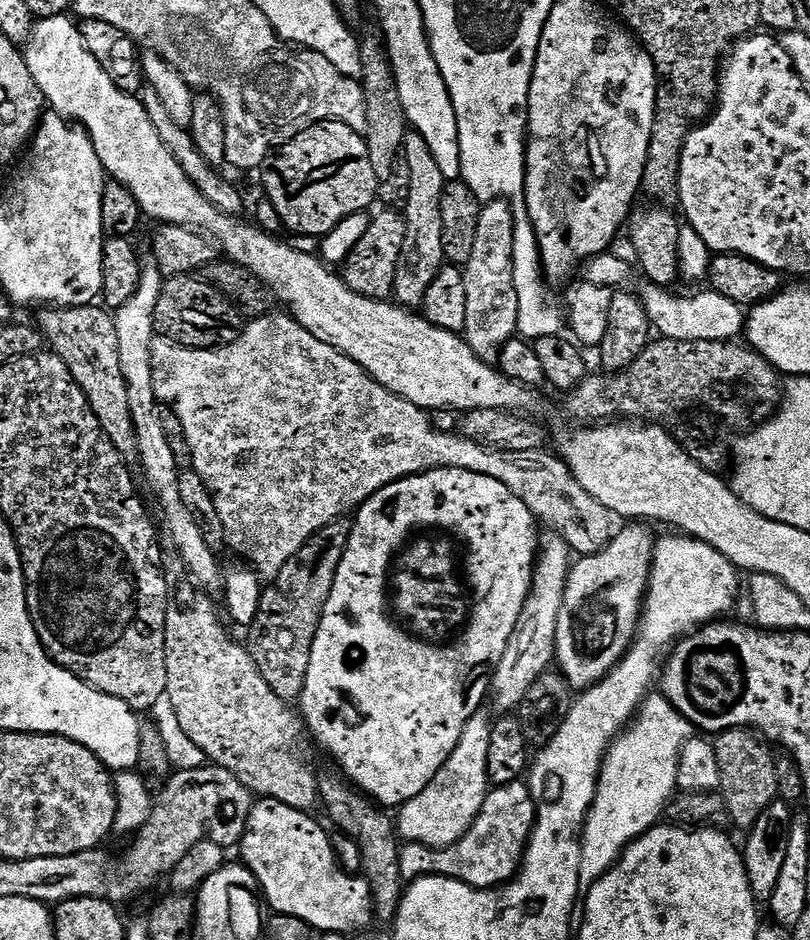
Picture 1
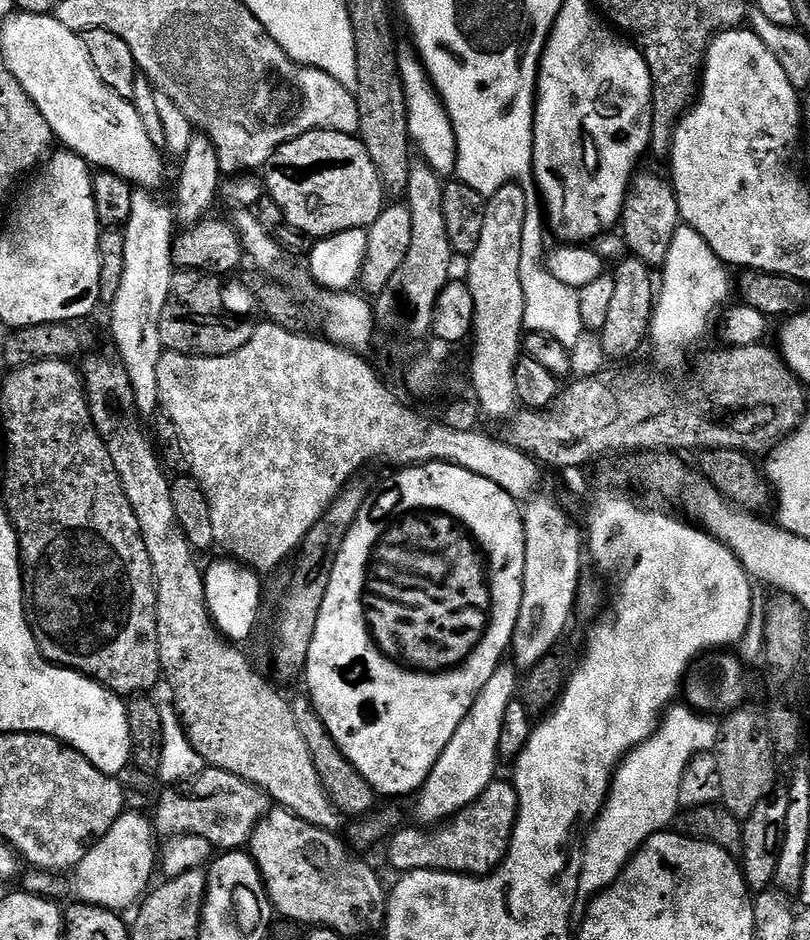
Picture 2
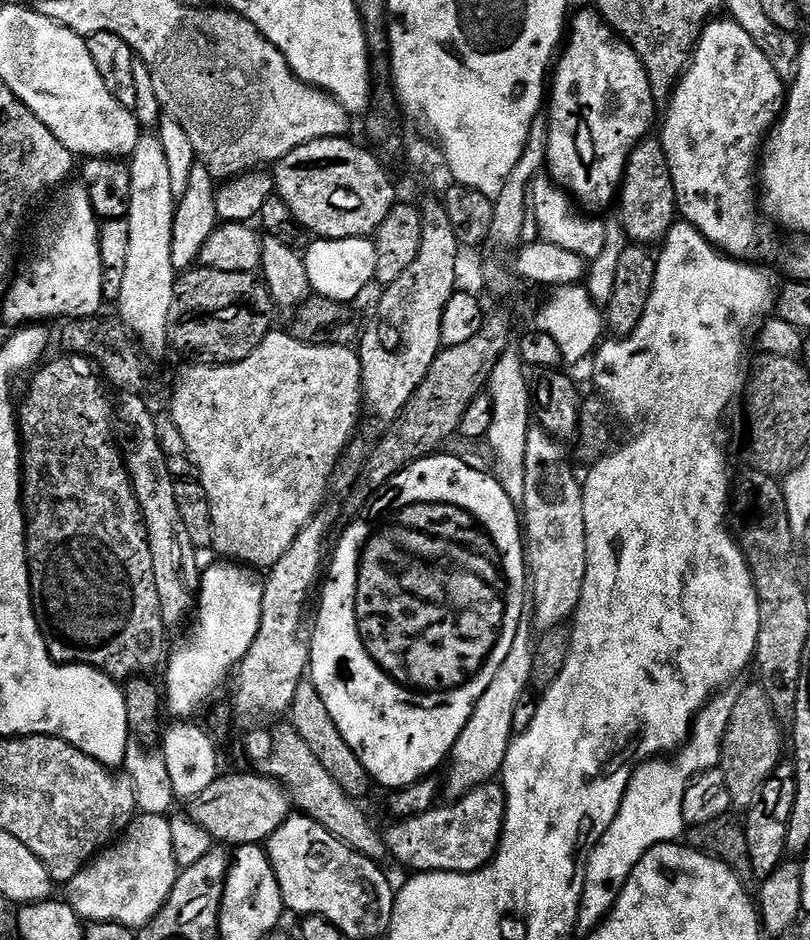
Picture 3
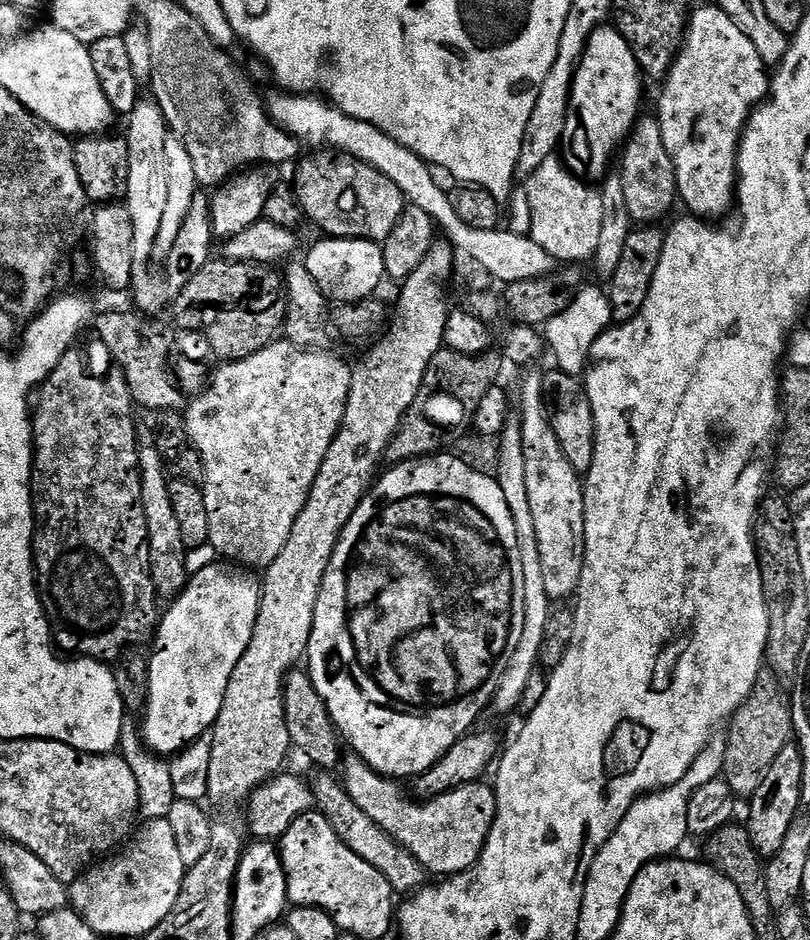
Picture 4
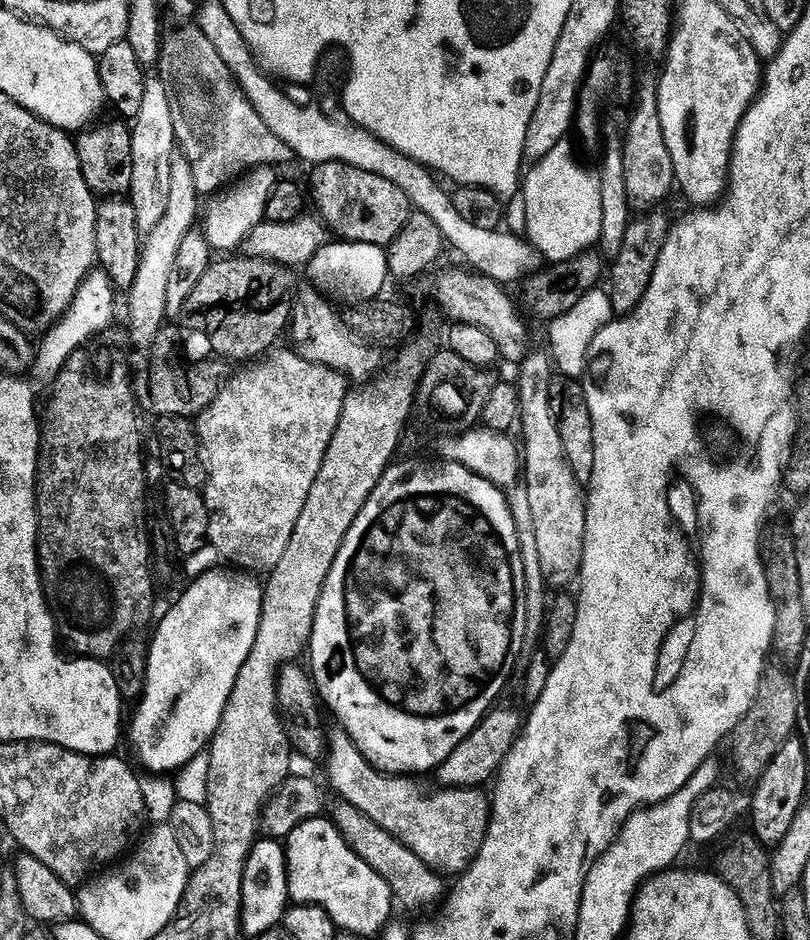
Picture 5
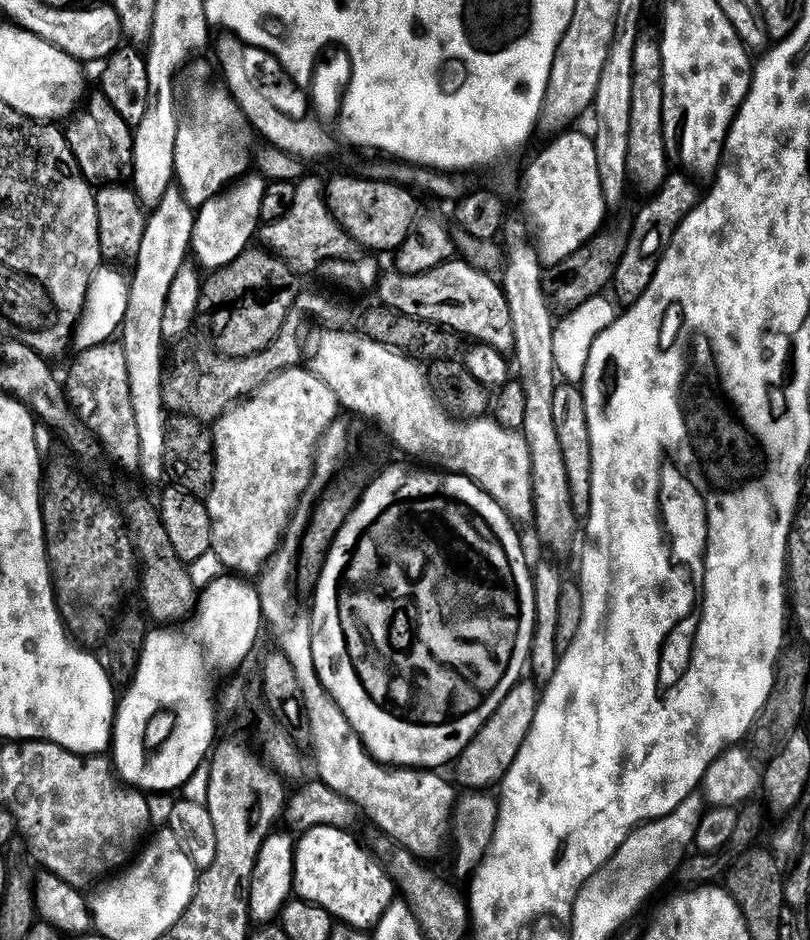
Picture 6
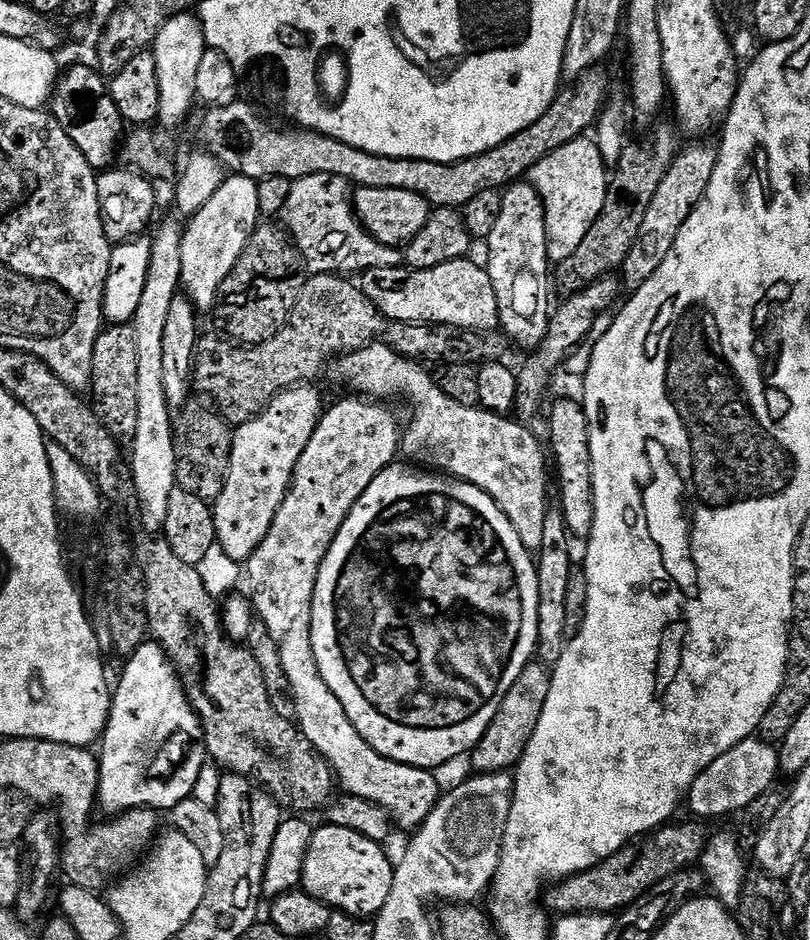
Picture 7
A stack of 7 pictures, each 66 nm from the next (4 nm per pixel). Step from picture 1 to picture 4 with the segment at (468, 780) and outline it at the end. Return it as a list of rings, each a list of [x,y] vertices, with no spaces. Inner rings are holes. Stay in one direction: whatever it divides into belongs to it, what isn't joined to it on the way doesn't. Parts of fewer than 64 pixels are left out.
[[[527,510],[521,511],[516,516],[516,533],[518,534],[518,558],[522,558],[522,587],[526,597],[526,614],[522,622],[522,638],[518,638],[518,646],[510,658],[510,666],[506,666],[506,674],[502,674],[502,682],[498,682],[498,690],[491,703],[493,709],[513,713],[520,707],[522,694],[526,691],[526,682],[530,679],[530,674],[537,671],[540,664],[542,634],[546,634],[548,615],[554,611],[542,579],[542,558],[538,555],[538,538],[534,534],[534,518],[530,518]]]

